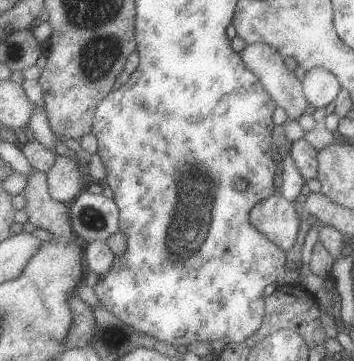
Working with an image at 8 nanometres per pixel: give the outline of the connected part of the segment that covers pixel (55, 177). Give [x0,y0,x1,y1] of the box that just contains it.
[47,156,87,204]

